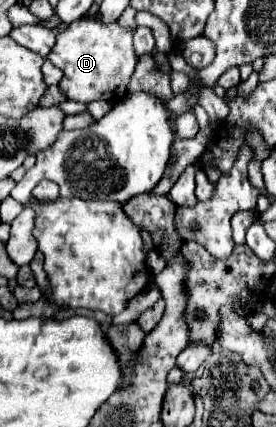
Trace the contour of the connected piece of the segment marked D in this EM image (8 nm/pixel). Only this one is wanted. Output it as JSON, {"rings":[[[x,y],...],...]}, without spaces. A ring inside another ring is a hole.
{"rings":[[[97,20],[71,22],[67,30],[57,36],[57,44],[47,58],[63,72],[63,78],[59,82],[61,92],[69,100],[85,104],[95,100],[119,102],[127,92],[137,64],[137,56],[133,50],[133,32],[125,32],[117,24],[103,26]]]}

